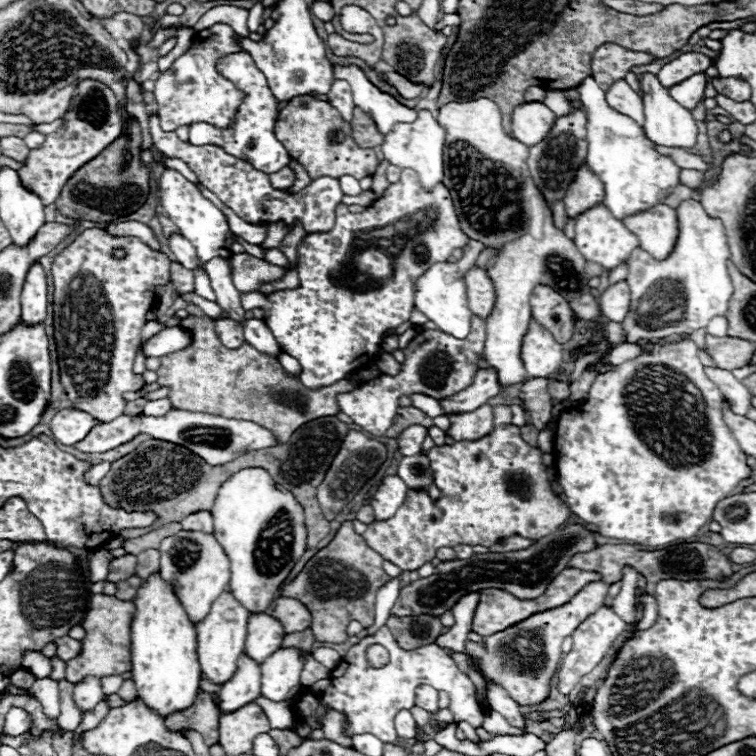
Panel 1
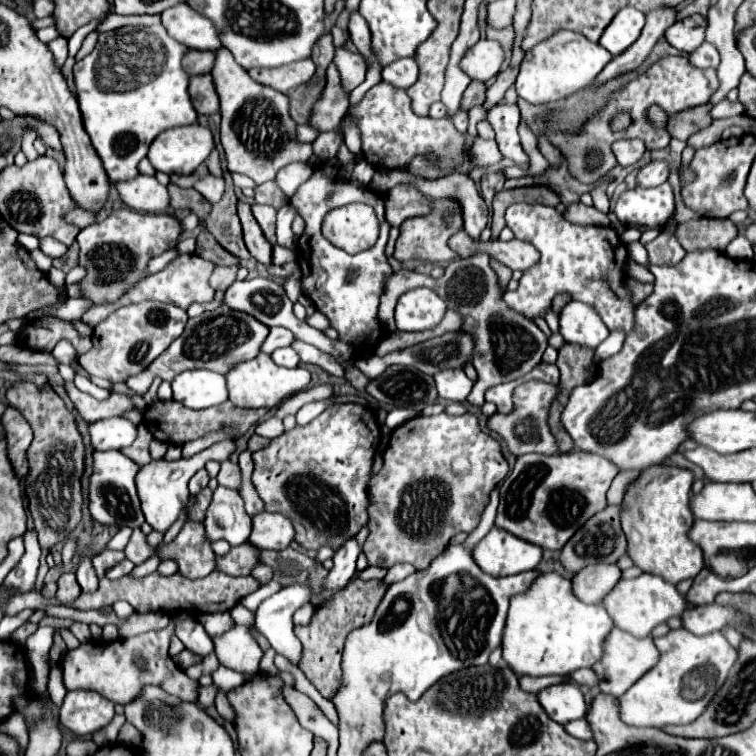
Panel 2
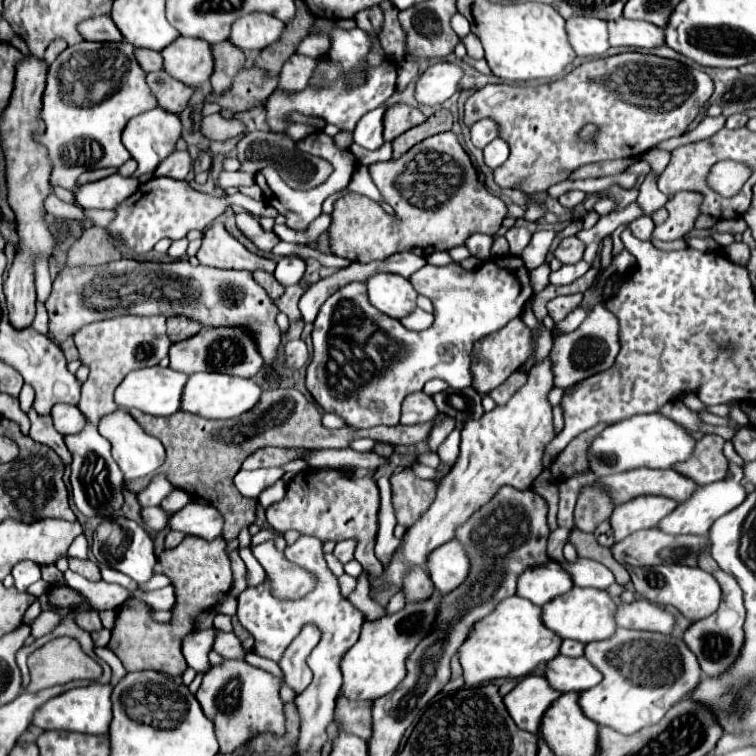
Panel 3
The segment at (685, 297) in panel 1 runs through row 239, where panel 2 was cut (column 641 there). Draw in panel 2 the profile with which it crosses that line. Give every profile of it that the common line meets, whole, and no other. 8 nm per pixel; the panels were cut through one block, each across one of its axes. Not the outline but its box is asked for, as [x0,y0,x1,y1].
[618,628,738,728]

